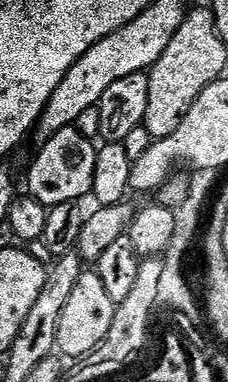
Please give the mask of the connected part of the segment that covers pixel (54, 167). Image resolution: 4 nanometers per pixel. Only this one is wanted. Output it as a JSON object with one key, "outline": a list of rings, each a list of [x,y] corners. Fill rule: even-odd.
{"outline":[[[73,126],[60,129],[60,133],[49,136],[43,143],[46,144],[31,161],[30,172],[26,175],[26,183],[30,186],[29,194],[40,200],[48,209],[61,203],[74,203],[85,195],[87,198],[94,189],[98,156],[95,140],[86,139]]]}

